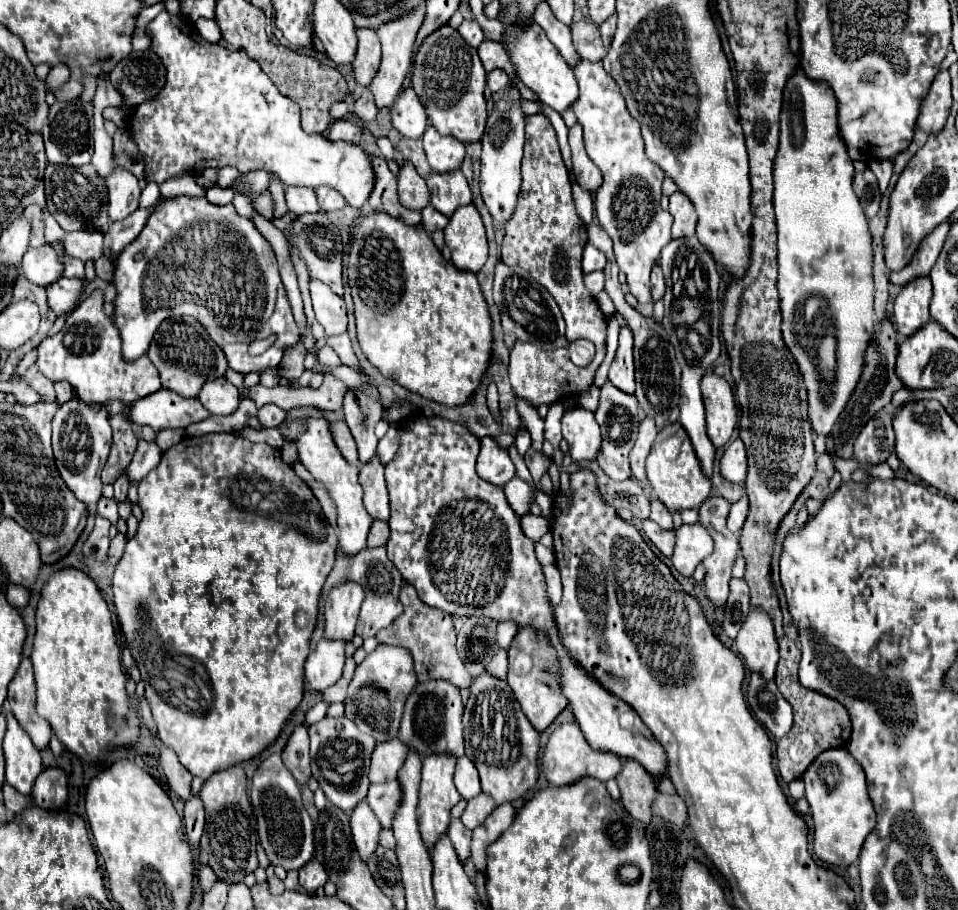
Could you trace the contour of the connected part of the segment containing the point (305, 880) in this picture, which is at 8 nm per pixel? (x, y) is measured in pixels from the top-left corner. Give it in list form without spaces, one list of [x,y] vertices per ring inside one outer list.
[[[310,859],[298,873],[300,873],[300,887],[304,887],[310,893],[314,893],[318,887],[324,887],[324,883],[328,881],[326,869],[316,859]]]

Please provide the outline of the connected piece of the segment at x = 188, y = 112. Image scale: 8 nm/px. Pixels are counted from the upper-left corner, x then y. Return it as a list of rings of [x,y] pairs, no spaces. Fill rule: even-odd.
[[[162,11],[150,25],[152,45],[150,49],[160,55],[168,69],[166,87],[152,101],[136,107],[130,123],[130,137],[138,143],[138,149],[146,159],[148,181],[162,183],[168,177],[176,177],[184,171],[202,171],[206,167],[234,165],[242,173],[254,169],[266,169],[278,175],[284,185],[320,187],[328,185],[342,193],[352,207],[364,207],[370,189],[374,189],[374,167],[370,167],[370,155],[364,147],[348,141],[330,143],[322,135],[308,135],[300,127],[300,109],[294,101],[284,97],[274,83],[258,69],[246,51],[228,51],[216,43],[206,43],[196,37],[196,27],[184,17],[172,17]]]

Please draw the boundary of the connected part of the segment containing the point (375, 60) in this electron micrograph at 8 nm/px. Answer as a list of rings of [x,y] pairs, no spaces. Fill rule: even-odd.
[[[356,29],[356,35],[358,35],[358,51],[352,63],[352,71],[360,85],[370,85],[382,57],[380,41],[376,29]]]

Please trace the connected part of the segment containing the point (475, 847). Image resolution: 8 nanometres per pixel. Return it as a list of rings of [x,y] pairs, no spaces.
[[[504,803],[494,809],[494,813],[472,831],[472,863],[480,873],[486,873],[486,847],[494,843],[512,823],[514,809],[510,803]]]

